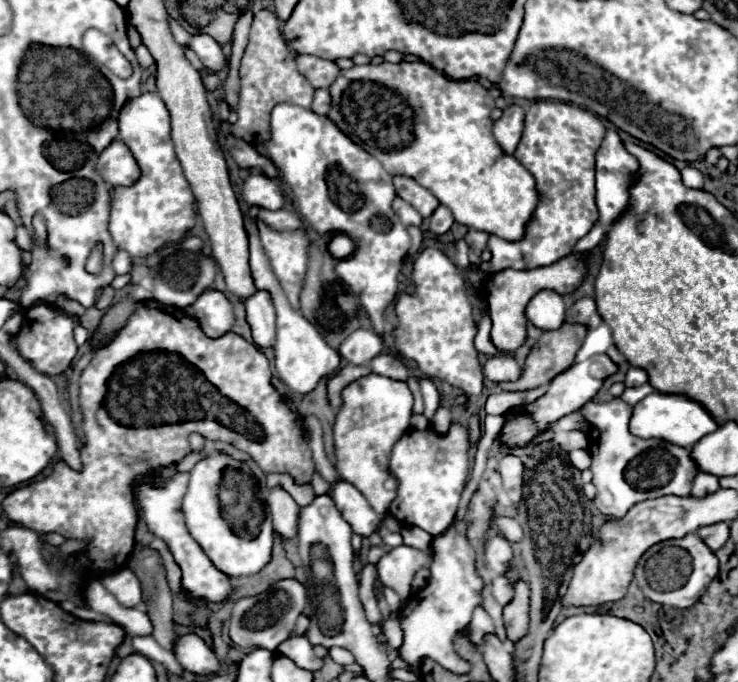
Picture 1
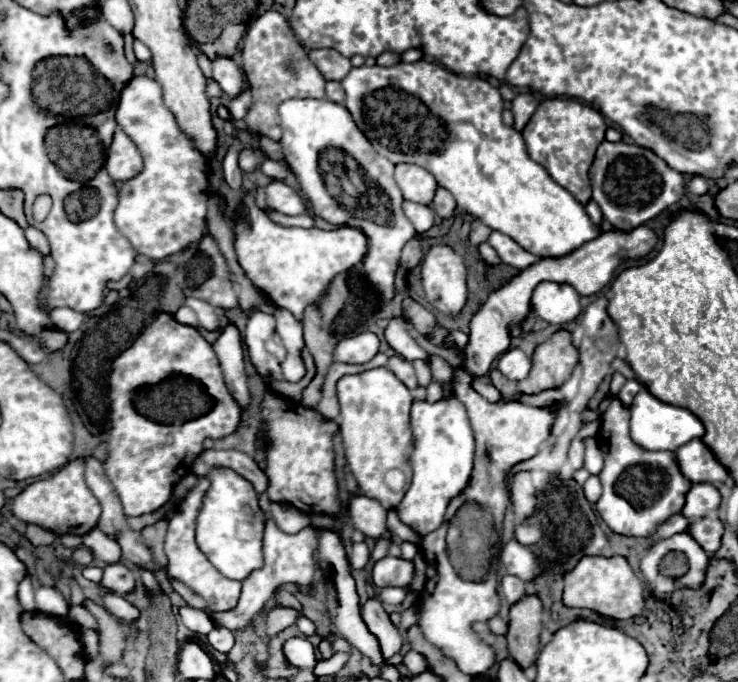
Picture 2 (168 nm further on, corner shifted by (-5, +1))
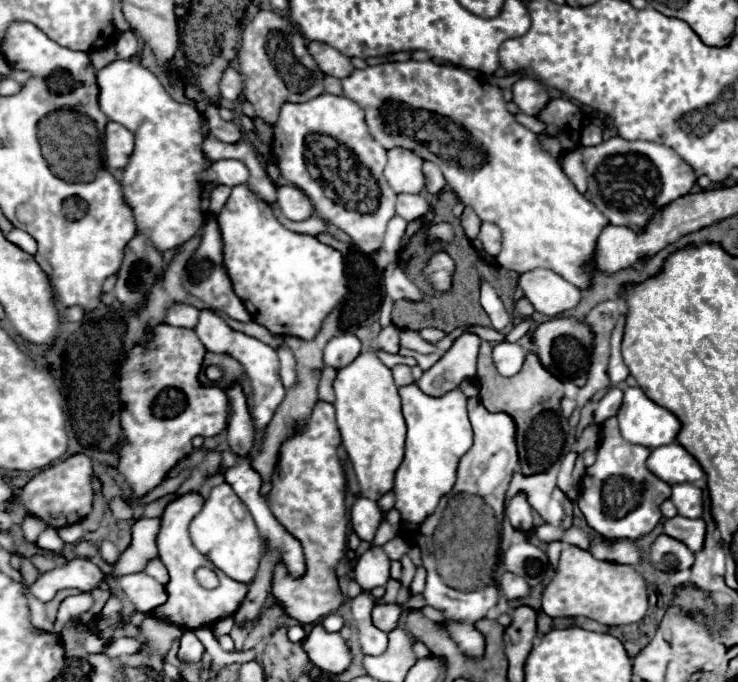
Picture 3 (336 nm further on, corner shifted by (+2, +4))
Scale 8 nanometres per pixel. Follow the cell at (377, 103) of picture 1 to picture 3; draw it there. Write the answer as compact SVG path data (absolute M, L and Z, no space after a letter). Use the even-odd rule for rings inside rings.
M407 60L407 62L387 62L387 64L379 64L379 66L367 66L365 70L355 70L351 76L347 76L347 78L343 78L341 80L343 82L343 96L345 98L349 98L349 100L353 100L353 102L357 102L363 110L365 110L365 120L367 120L367 126L369 126L369 134L383 146L383 148L395 148L395 146L401 146L401 148L409 148L409 150L413 150L417 156L421 156L423 160L433 160L439 168L441 168L441 172L443 172L443 176L445 176L445 180L447 180L447 184L449 184L449 188L459 196L459 200L465 204L465 206L471 206L473 210L475 210L475 214L483 220L483 222L493 222L493 224L497 224L499 228L501 228L501 232L503 232L503 250L499 252L499 256L495 258L497 262L499 262L499 266L503 266L503 268L507 268L507 270L515 270L515 272L529 272L529 270L533 270L533 268L549 268L549 270L555 270L557 274L561 274L565 280L569 280L571 284L575 284L577 288L581 288L581 290L587 290L587 288L591 288L591 284L593 284L593 280L595 280L595 276L597 276L597 268L595 268L595 248L597 248L597 238L599 238L599 234L601 234L601 230L609 224L609 220L597 210L597 206L591 202L591 200L587 200L577 188L575 188L575 184L567 178L567 174L563 172L563 168L561 168L561 164L541 146L541 142L539 142L539 136L537 134L533 134L531 130L527 130L525 126L521 126L517 120L515 120L515 116L507 110L507 102L503 100L503 94L501 94L501 88L497 88L497 86L491 86L491 84L487 84L487 82L479 82L475 76L471 76L467 70L463 70L463 68L457 68L457 66L449 66L449 64L437 64L437 62L417 62L417 60Z

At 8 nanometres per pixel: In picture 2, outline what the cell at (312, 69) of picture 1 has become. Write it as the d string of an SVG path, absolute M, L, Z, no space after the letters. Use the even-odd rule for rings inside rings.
M316 49L316 51L310 51L308 57L324 75L326 81L342 81L352 69L350 59L342 57L338 51L332 51L332 49Z

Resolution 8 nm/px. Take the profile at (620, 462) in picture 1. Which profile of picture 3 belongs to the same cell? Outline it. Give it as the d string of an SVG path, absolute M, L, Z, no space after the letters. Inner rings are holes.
M609 418L605 424L601 424L597 460L581 478L581 494L577 506L583 512L589 528L593 528L605 540L637 540L649 534L661 520L659 506L671 496L671 486L647 470L647 458L649 448L627 442L619 432L617 418Z

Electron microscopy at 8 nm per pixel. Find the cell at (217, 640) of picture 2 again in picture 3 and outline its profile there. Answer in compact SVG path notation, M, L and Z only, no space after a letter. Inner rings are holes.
M185 630L183 636L179 638L179 652L177 652L177 658L183 662L183 664L195 664L201 660L201 654L203 654L203 644L199 642L199 638L195 636L195 632L189 632Z

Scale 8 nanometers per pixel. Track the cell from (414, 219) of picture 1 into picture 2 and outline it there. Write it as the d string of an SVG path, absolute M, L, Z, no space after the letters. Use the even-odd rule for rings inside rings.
M404 201L402 207L404 207L404 215L412 221L414 229L418 233L424 233L434 225L432 207L426 207L426 205L420 205L420 203L414 203L414 201Z

